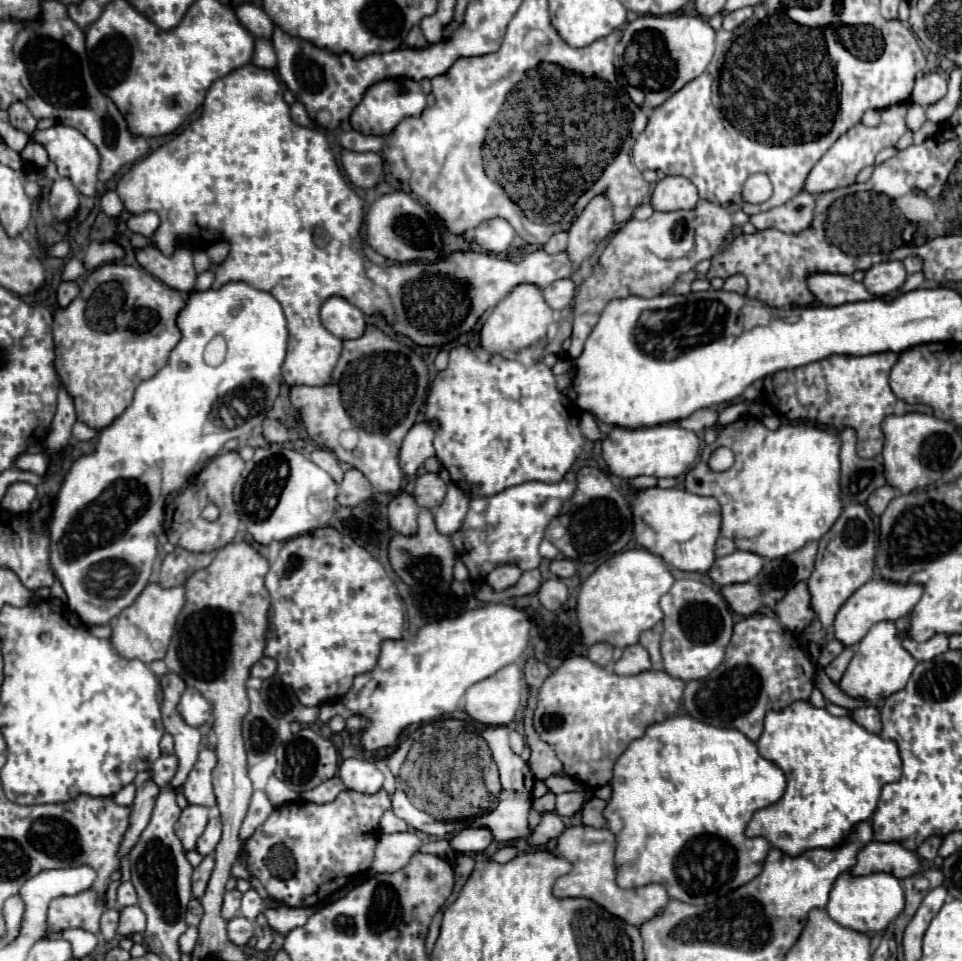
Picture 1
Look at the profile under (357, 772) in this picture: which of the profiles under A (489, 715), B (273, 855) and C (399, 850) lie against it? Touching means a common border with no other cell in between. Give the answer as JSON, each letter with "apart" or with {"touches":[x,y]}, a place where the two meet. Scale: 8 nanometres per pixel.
{"A":"apart","B":{"touches":[363,792]},"C":"apart"}

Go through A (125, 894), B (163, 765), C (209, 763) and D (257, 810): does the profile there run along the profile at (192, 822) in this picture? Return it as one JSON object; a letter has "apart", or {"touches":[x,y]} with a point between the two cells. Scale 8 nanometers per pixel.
{"A":"apart","B":"apart","C":{"touches":[197,804]},"D":"apart"}

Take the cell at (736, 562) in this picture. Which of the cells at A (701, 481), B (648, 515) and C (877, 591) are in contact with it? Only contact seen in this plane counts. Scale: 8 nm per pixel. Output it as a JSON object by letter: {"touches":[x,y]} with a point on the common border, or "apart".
{"A":{"touches":[753,552]},"B":{"touches":[711,567]},"C":"apart"}

